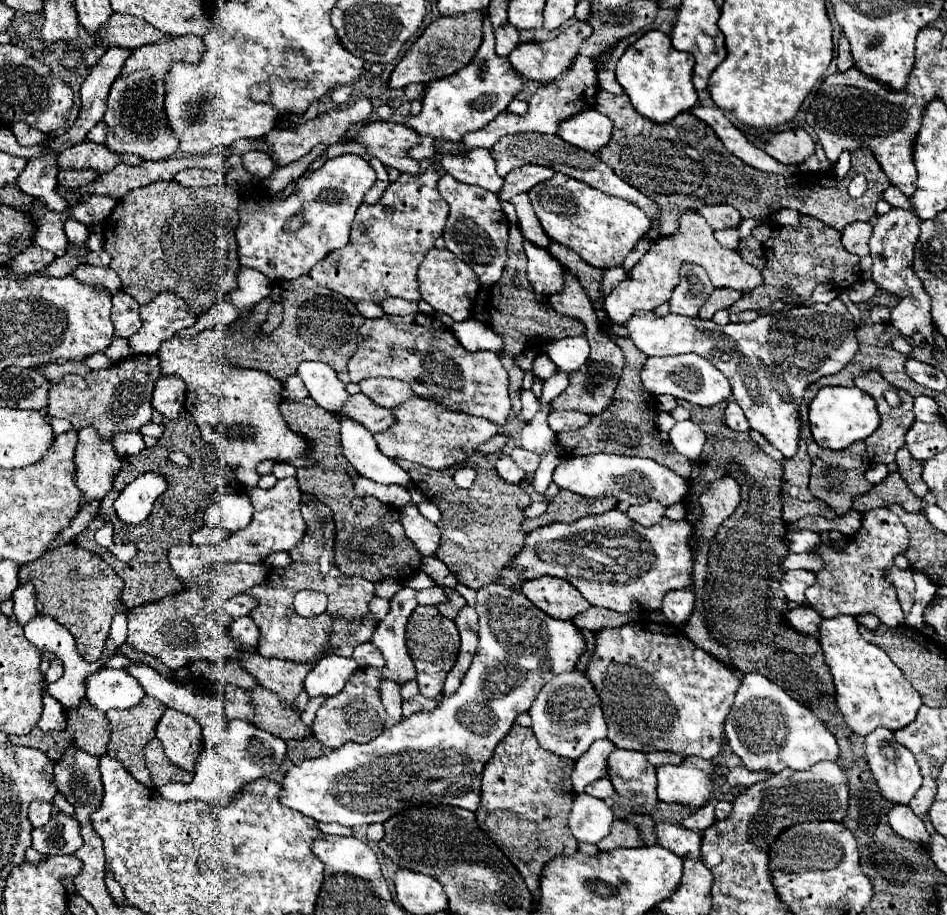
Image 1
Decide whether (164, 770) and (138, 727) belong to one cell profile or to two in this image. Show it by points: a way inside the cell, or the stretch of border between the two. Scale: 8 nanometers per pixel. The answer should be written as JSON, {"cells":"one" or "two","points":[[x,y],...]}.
{"cells":"two","points":[[155,789],[154,782],[151,778],[150,770],[146,767],[144,749],[152,739],[156,738]]}

